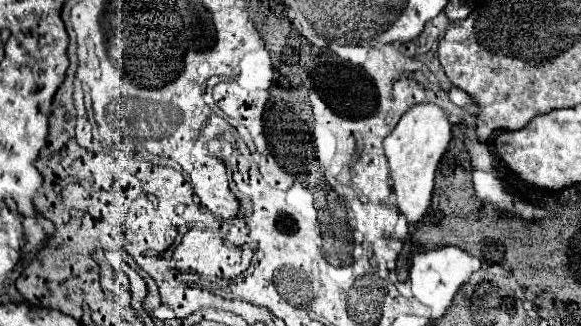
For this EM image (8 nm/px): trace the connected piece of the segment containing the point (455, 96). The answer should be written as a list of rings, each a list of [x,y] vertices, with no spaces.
[[[452,87],[451,90],[449,91],[449,98],[453,103],[459,106],[475,105],[474,102],[472,102],[472,99],[470,98],[470,96],[466,94],[466,92],[456,87]]]

